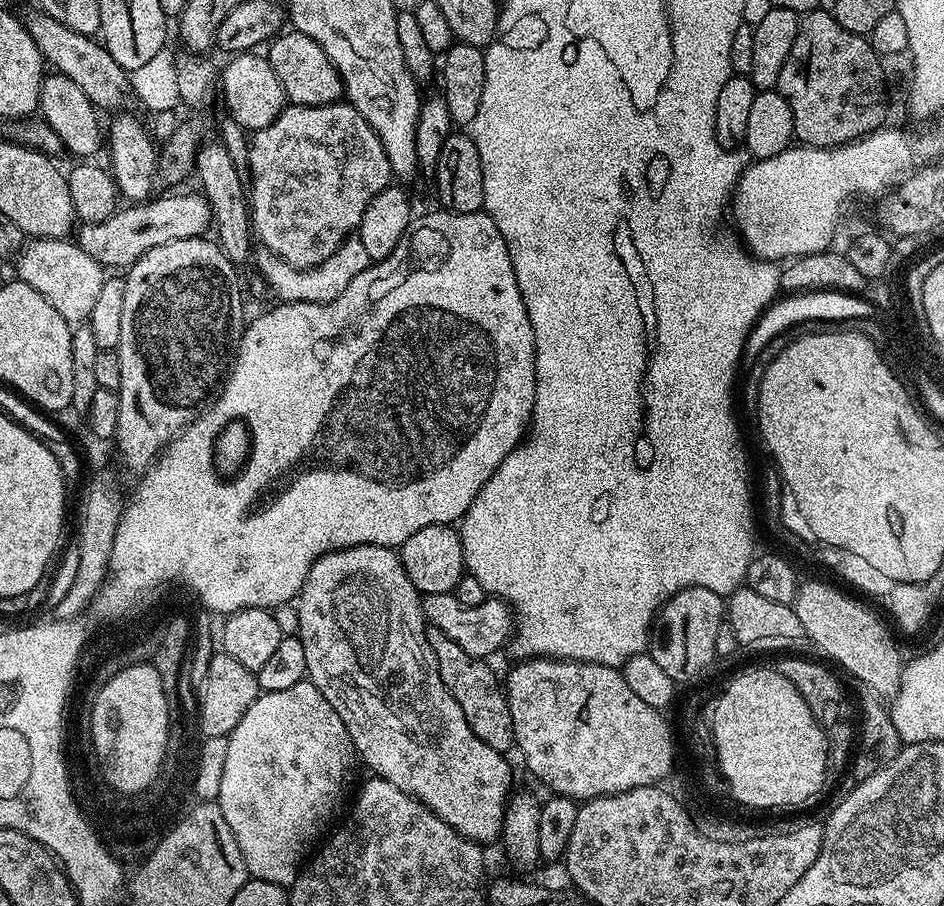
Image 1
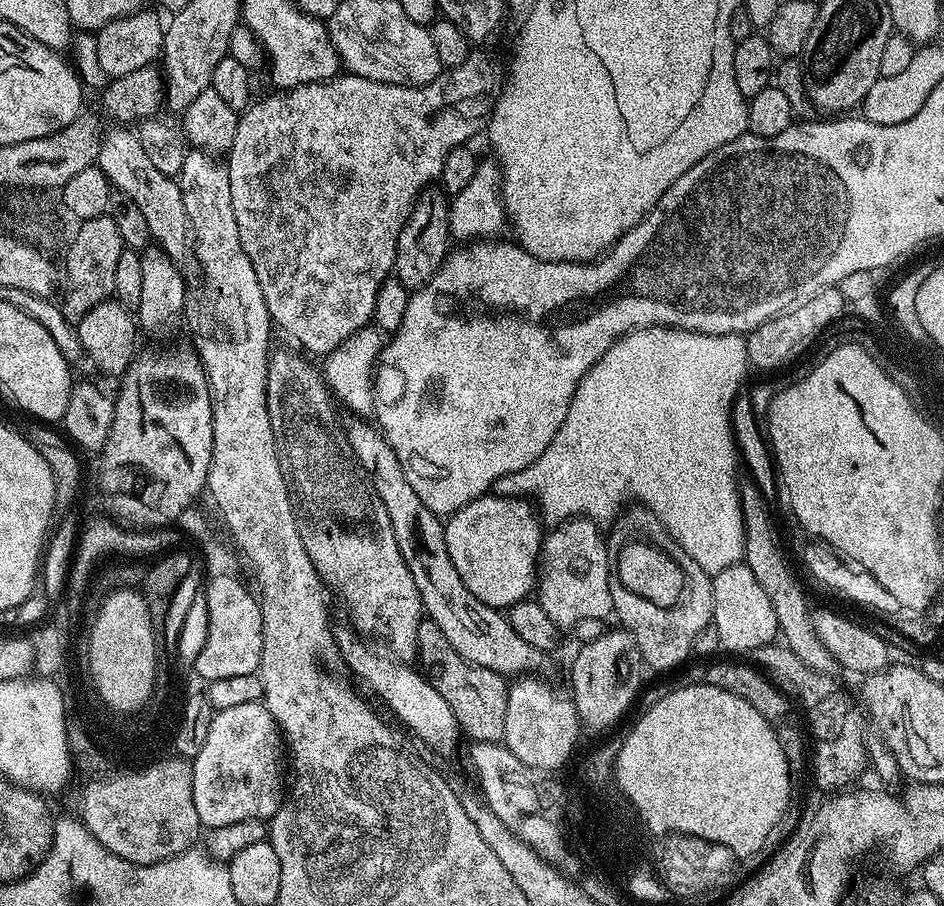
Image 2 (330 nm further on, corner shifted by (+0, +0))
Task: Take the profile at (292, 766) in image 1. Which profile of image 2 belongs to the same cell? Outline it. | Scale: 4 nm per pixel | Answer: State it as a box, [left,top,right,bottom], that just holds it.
[191,702,286,830]

